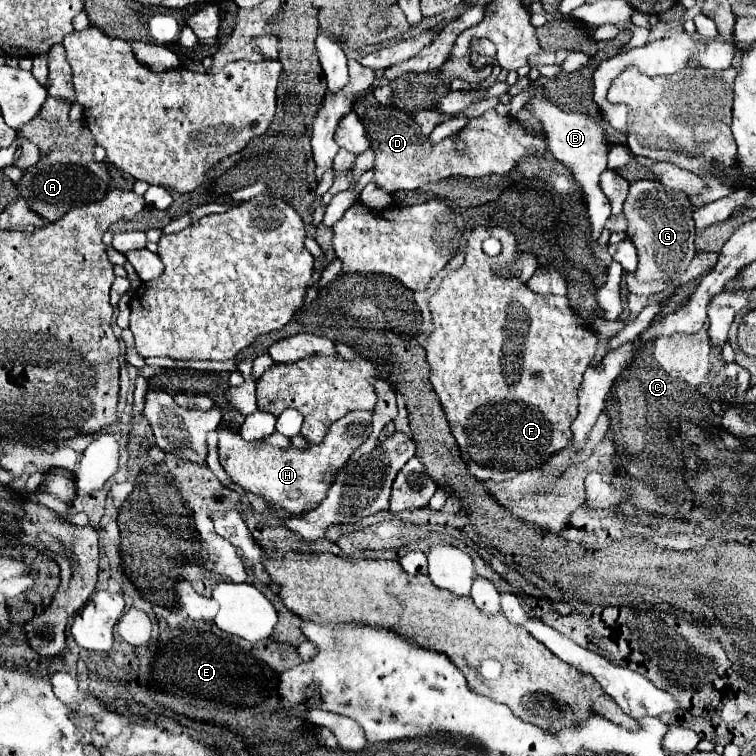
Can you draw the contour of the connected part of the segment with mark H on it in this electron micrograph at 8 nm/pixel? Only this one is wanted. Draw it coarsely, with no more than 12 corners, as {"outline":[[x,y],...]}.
{"outline":[[371,412],[339,418],[307,450],[245,442],[221,426],[229,480],[271,512],[301,516],[371,434]]}

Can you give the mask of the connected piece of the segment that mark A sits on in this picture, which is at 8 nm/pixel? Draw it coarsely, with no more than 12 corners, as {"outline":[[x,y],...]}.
{"outline":[[49,96],[19,128],[41,160],[15,182],[49,222],[101,200],[107,166],[95,140]]}

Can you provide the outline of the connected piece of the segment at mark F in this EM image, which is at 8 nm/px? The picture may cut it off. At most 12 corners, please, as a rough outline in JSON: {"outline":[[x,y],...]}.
{"outline":[[477,226],[429,300],[469,474],[569,446],[595,332]]}

